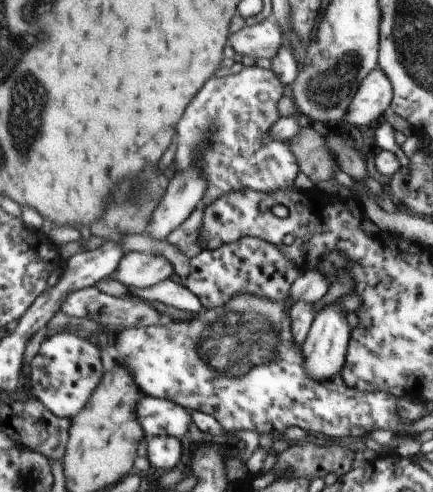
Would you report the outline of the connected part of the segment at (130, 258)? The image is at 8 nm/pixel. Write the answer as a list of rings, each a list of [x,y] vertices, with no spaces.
[[[134,251],[122,255],[110,277],[127,287],[145,289],[168,279],[173,272],[173,266],[163,255]]]

